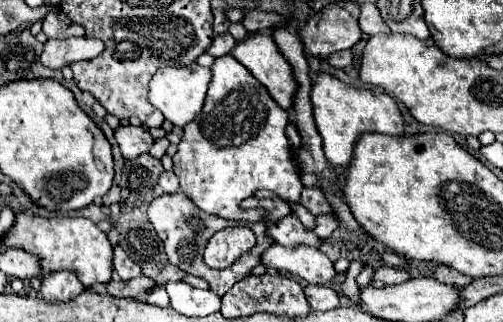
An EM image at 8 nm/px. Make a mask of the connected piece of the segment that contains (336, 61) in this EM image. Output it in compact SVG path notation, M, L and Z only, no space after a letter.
M339 51L339 53L331 55L327 63L329 63L331 67L341 67L341 69L345 69L345 67L351 65L351 61L353 61L353 51Z

